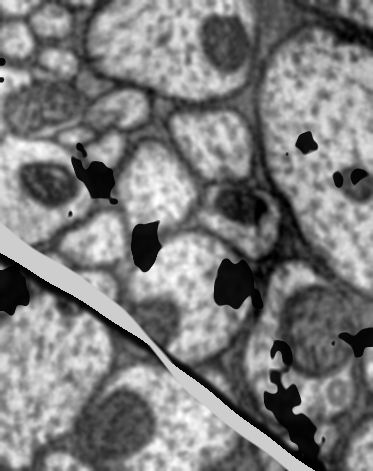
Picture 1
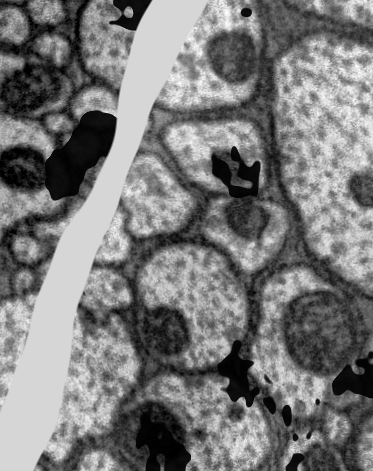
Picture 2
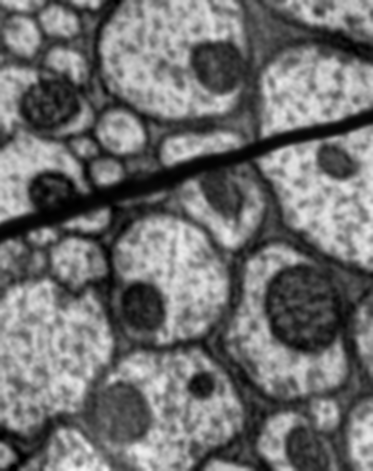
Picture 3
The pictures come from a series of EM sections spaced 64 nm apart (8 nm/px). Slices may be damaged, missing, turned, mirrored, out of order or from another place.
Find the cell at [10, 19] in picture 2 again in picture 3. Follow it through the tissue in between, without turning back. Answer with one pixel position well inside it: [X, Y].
[21, 35]

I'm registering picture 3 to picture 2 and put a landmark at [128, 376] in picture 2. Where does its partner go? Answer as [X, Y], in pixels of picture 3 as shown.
[100, 355]

